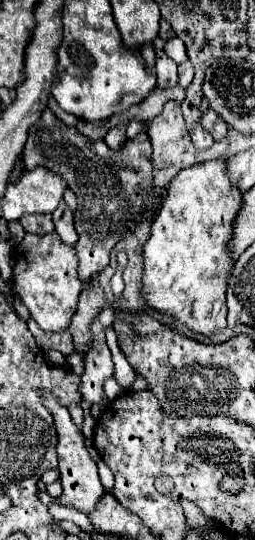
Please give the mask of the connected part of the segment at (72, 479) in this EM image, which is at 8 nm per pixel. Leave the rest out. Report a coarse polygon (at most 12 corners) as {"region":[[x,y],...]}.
{"region":[[43,394],[55,416],[63,494],[45,506],[95,510],[105,494],[97,464],[67,408]]}

